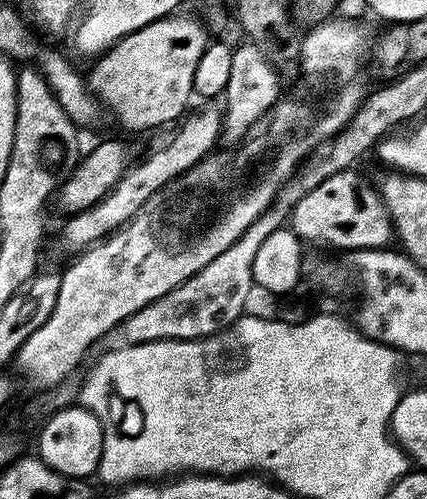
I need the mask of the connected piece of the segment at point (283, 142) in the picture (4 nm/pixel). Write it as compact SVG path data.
M326 18L321 22L315 23L314 28L310 33L303 35L302 39L302 58L301 58L301 73L300 83L302 82L302 89L299 90L298 96L283 95L275 104L268 119L251 135L249 138L241 141L233 149L234 152L229 156L228 153L219 151L217 154L211 154L203 158L198 164L193 164L183 176L178 176L172 182L168 182L156 194L152 194L152 198L148 198L148 202L144 202L142 207L133 218L126 223L125 228L119 228L118 231L113 232L112 235L106 237L104 240L98 241L97 244L90 245L81 254L75 255L74 260L67 266L66 270L61 273L62 281L60 282L60 290L56 299L56 306L52 309L52 314L46 322L38 330L31 334L23 345L20 346L16 355L16 365L18 364L18 372L31 384L34 390L41 390L44 388L51 388L59 384L61 380L73 377L73 372L77 370L78 363L86 356L86 351L93 346L94 343L98 344L110 331L112 331L122 320L128 319L132 314L136 314L144 306L155 302L156 299L161 298L169 291L175 290L184 282L188 282L193 275L198 271L203 270L217 255L224 253L241 235L252 226L252 222L260 218L264 214L266 208L272 204L279 188L292 180L296 173L302 168L304 161L313 153L314 147L325 145L327 142L333 141L334 137L338 134L343 127L353 118L356 108L352 104L342 104L345 100L350 100L354 96L353 88L358 84L358 67L361 66L365 60L369 61L372 56L372 36L370 40L370 32L362 24L353 24L350 20L334 20L335 18Z

